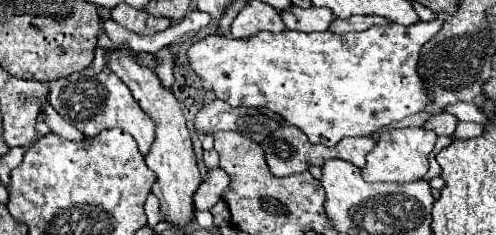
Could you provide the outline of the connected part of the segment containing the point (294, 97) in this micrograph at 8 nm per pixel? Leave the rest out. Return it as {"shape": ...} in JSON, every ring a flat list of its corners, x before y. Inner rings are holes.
{"shape":[[432,19,428,23,414,23,412,27,388,25,372,27,360,33,300,33,282,31,270,33,260,31,248,39,234,39,230,35,208,35,188,47,188,67,198,75,220,101,228,101,232,107,262,107,280,115,286,123,298,127,310,143,320,143,324,147,334,147,344,137,370,135,376,129,396,123,412,113,418,113,428,103,430,95,418,79,416,65,420,47,430,41,440,29,442,19]]}

